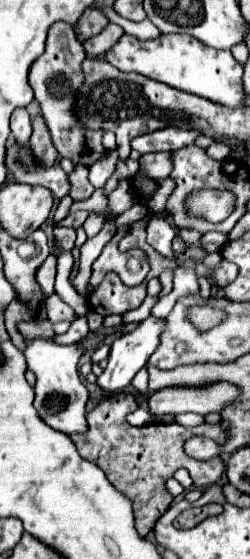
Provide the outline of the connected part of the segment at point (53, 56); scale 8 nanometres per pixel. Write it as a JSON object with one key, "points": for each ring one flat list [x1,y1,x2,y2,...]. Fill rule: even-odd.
{"points":[[58,21,48,31,46,51,32,63,28,79,30,79,32,91,34,91,34,99,40,103,42,117,46,119,46,125,52,133,52,141,58,149,58,155,62,159,70,159,78,165,90,167,90,165,104,159,106,149,102,145,104,131,100,131,100,129,94,131,94,129,84,127,82,121,76,117,76,111,74,111,74,105,76,105,74,95,78,95,78,91,84,83,84,73,82,73,82,61,84,59,86,59,84,47,76,39,72,27,68,23]]}

